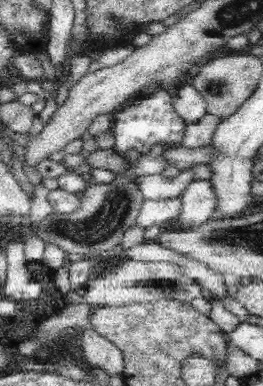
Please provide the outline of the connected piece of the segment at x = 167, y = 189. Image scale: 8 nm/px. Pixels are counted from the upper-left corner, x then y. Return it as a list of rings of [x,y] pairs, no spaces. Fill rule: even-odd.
[[[183,170],[174,178],[165,178],[161,174],[135,177],[145,200],[167,201],[183,193],[183,190],[193,181],[189,171]]]

